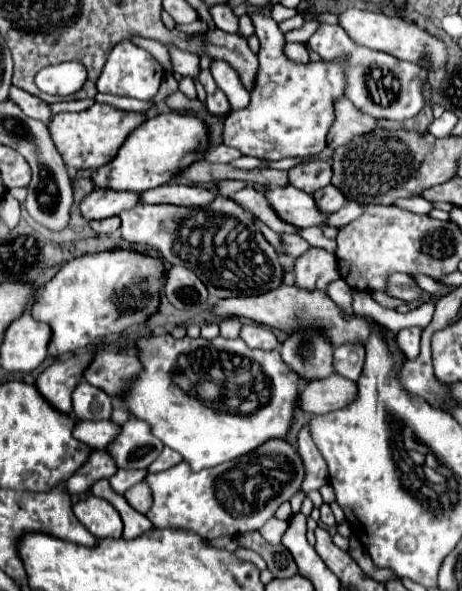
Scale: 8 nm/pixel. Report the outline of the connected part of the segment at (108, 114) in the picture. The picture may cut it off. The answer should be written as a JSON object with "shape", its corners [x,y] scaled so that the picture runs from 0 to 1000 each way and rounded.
{"shape":[[[203,176],[190,186],[177,190],[134,190],[117,193],[104,206],[113,240],[121,244],[121,254],[130,257],[143,281],[156,281],[165,288],[208,288],[234,271],[242,271],[260,250],[260,244],[273,237],[273,230],[303,213],[316,203],[312,193],[290,190],[260,190],[229,176]]]}

